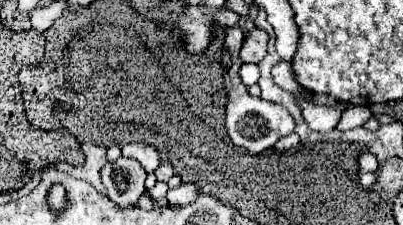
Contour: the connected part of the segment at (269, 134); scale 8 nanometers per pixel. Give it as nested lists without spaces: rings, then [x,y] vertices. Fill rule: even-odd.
[[[238,26],[226,28],[226,40],[224,40],[224,48],[222,48],[222,80],[224,80],[224,88],[228,94],[225,126],[228,136],[235,146],[242,147],[249,153],[259,154],[272,148],[282,136],[292,134],[296,124],[282,106],[266,102],[262,98],[252,98],[248,94],[246,84],[240,80],[240,74],[238,74],[238,70],[242,66],[242,60],[240,60],[242,40],[244,40],[244,32]]]

